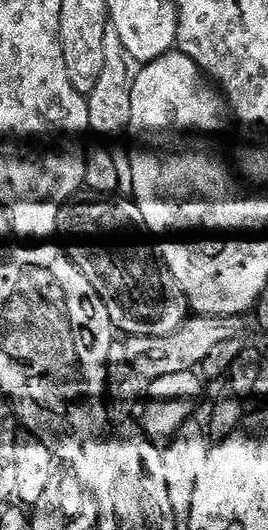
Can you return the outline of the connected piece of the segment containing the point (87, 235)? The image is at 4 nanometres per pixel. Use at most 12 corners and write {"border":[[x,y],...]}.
{"border":[[135,202],[60,208],[56,234],[113,328],[166,337],[190,318]]}

